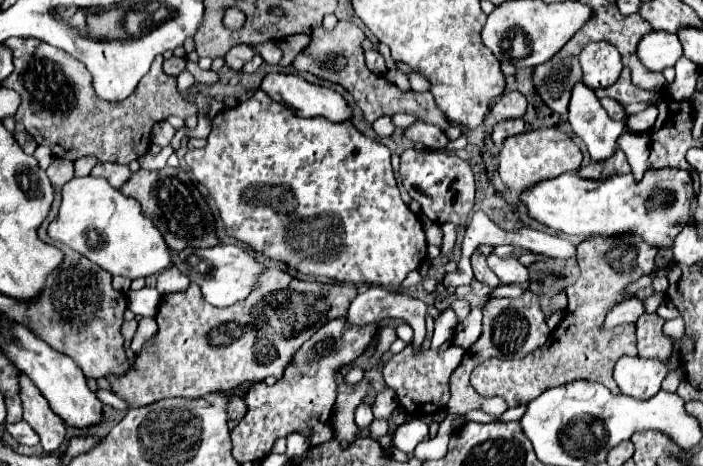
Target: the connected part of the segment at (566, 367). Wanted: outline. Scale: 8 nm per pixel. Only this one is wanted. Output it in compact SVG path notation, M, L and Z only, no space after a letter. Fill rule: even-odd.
M636 234L590 236L590 238L582 240L578 244L578 264L580 264L582 276L578 278L576 284L568 286L568 290L566 290L570 308L566 310L560 326L550 334L550 340L542 348L534 350L532 354L528 354L528 356L524 356L520 360L490 358L490 360L482 362L478 368L474 368L472 386L476 388L476 392L482 394L482 396L500 396L500 398L504 398L508 402L510 408L520 406L520 404L528 404L530 400L540 396L544 390L554 388L554 386L564 386L564 384L574 382L574 380L594 380L594 382L604 384L606 388L610 388L610 392L618 394L620 388L616 386L616 382L612 378L612 370L614 370L614 364L616 364L618 358L636 354L636 326L634 324L620 324L620 326L616 326L612 330L604 330L602 322L604 322L606 314L610 312L610 308L626 298L624 296L624 288L630 282L638 280L644 274L652 274L656 254L658 254L658 248L646 244Z

